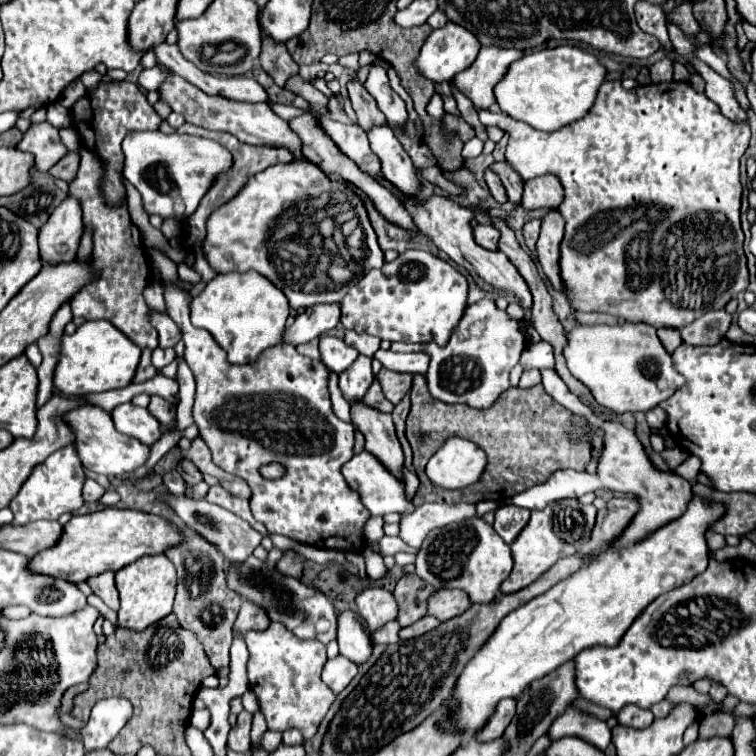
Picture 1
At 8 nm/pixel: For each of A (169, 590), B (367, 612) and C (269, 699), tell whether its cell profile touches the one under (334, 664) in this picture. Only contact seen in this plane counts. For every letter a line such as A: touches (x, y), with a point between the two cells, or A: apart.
A: apart
B: apart
C: touches (324, 681)

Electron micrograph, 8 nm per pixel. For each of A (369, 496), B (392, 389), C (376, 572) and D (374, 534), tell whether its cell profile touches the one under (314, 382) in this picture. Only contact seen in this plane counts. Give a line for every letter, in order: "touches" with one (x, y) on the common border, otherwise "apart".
A: touches (351, 488)
B: apart
C: touches (371, 549)
D: touches (365, 534)

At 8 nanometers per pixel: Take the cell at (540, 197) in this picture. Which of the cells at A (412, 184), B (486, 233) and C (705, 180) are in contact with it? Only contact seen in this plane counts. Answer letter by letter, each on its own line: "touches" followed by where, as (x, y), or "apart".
A: apart
B: apart
C: touches (559, 181)

